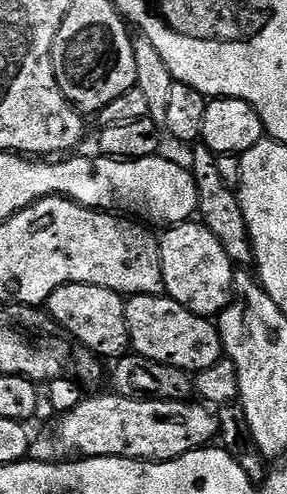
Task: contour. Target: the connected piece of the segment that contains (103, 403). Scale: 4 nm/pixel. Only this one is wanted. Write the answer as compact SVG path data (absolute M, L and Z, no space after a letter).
M115 392L107 393L100 394L97 398L85 397L78 408L59 419L60 427L57 428L55 437L63 449L65 446L76 453L73 455L84 458L135 458L142 462L169 462L171 458L181 458L192 450L207 447L211 443L208 441L217 437L217 415L199 401L163 402L153 398L123 398Z

